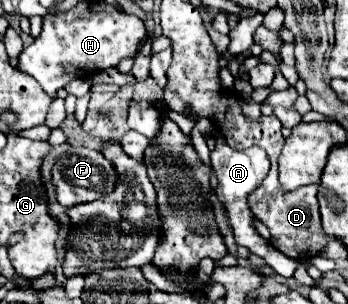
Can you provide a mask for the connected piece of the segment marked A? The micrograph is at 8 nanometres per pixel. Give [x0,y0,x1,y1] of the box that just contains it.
[210,132,298,278]

